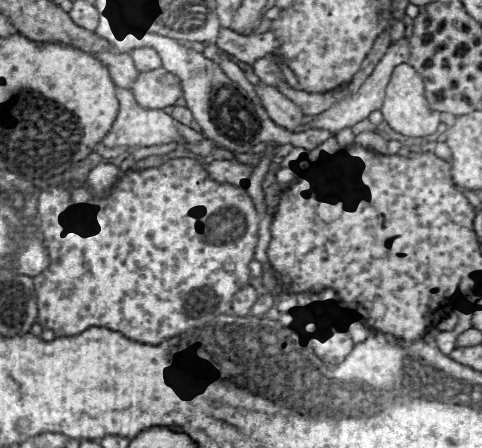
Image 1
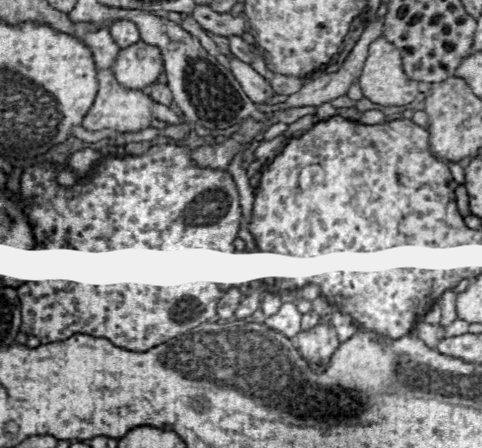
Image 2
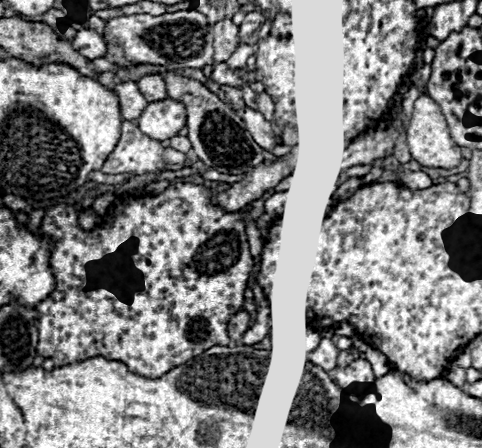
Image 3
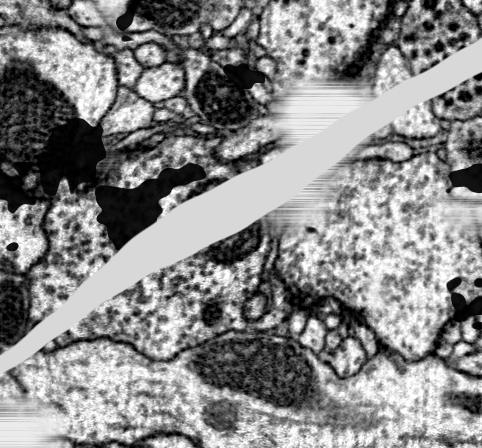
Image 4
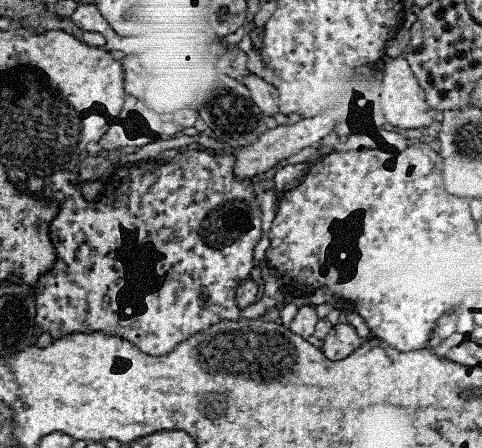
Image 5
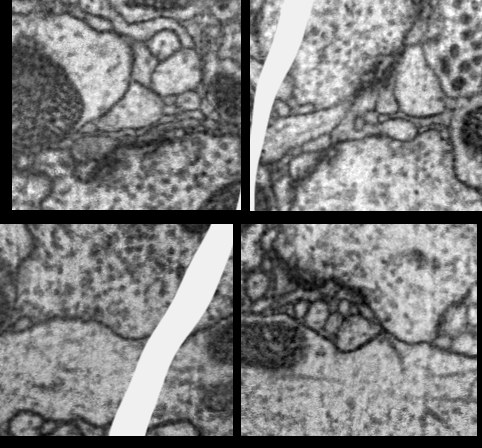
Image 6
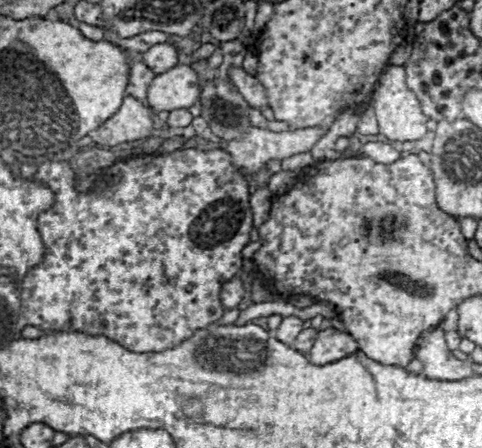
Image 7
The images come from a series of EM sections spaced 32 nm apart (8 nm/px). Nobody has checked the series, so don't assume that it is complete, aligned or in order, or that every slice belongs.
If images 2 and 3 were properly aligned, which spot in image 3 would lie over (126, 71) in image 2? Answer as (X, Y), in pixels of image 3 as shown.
(148, 122)

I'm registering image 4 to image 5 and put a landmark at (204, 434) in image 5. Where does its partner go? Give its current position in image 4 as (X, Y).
(210, 443)

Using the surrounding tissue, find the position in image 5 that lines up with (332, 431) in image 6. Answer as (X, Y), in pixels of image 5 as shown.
(321, 438)

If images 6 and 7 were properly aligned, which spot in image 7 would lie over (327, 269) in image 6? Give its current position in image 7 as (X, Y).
(305, 284)

